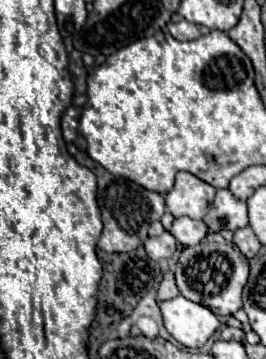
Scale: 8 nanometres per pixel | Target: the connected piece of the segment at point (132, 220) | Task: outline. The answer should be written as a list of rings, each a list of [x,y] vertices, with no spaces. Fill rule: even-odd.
[[[77,152],[75,160],[83,166],[87,166],[95,176],[97,176],[97,184],[99,184],[99,192],[97,192],[97,202],[101,208],[101,216],[103,216],[103,232],[99,236],[99,248],[105,252],[131,252],[135,248],[139,248],[145,238],[147,238],[147,228],[151,222],[159,220],[165,212],[165,200],[161,194],[145,190],[143,186],[113,176],[109,174],[101,164],[97,164],[95,160],[91,160],[85,152]]]

